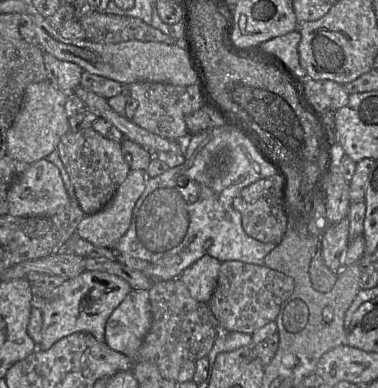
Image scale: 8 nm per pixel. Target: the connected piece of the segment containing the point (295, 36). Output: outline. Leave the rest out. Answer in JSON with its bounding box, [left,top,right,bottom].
[258,30,306,80]

